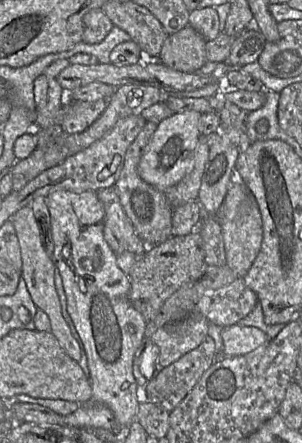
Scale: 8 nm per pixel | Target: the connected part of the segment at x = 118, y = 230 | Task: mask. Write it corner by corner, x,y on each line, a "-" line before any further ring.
115,186
96,192
105,210
103,232
106,242
115,254
129,251
139,258
148,246
136,235
120,203

